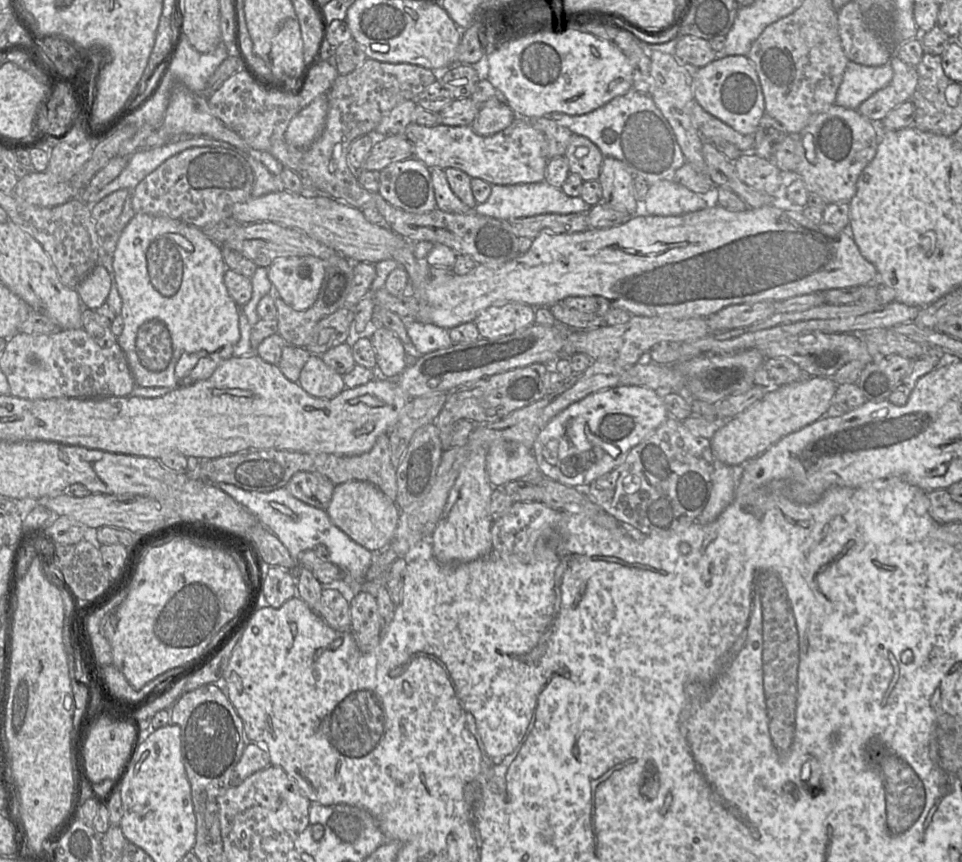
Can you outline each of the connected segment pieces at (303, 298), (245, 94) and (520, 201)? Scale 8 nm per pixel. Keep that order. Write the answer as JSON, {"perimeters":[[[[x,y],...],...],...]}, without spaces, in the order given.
{"perimeters":[[[[315,256],[278,257],[267,272],[279,297],[294,310],[304,311],[317,299],[325,261]]],[[[320,60],[310,71],[304,90],[300,95],[266,91],[242,71],[230,76],[208,97],[211,112],[228,128],[235,131],[246,144],[258,151],[269,151],[277,140],[284,139],[290,121],[315,98],[327,94],[338,77],[338,71],[328,61]]],[[[544,180],[538,183],[492,185],[489,198],[483,203],[478,203],[472,211],[501,220],[510,220],[548,213],[587,214],[590,209],[591,206],[580,196],[568,196],[561,188],[554,187]]]]}

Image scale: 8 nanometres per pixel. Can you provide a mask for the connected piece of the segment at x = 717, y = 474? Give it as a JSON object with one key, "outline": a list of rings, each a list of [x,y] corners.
{"outline":[[[716,458],[713,466],[710,497],[696,522],[701,525],[714,522],[733,502],[737,482],[742,472],[741,466],[730,466]]]}

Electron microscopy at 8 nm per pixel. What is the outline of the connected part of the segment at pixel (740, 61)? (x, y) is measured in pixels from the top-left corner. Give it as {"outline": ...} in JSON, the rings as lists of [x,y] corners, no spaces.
{"outline":[[[726,56],[699,68],[693,78],[693,97],[706,112],[743,135],[753,136],[765,114],[761,84],[747,56]]]}

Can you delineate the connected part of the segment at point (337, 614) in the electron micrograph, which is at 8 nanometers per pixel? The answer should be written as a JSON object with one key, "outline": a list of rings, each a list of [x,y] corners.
{"outline":[[[323,588],[318,615],[336,631],[351,631],[349,601],[336,589]]]}

